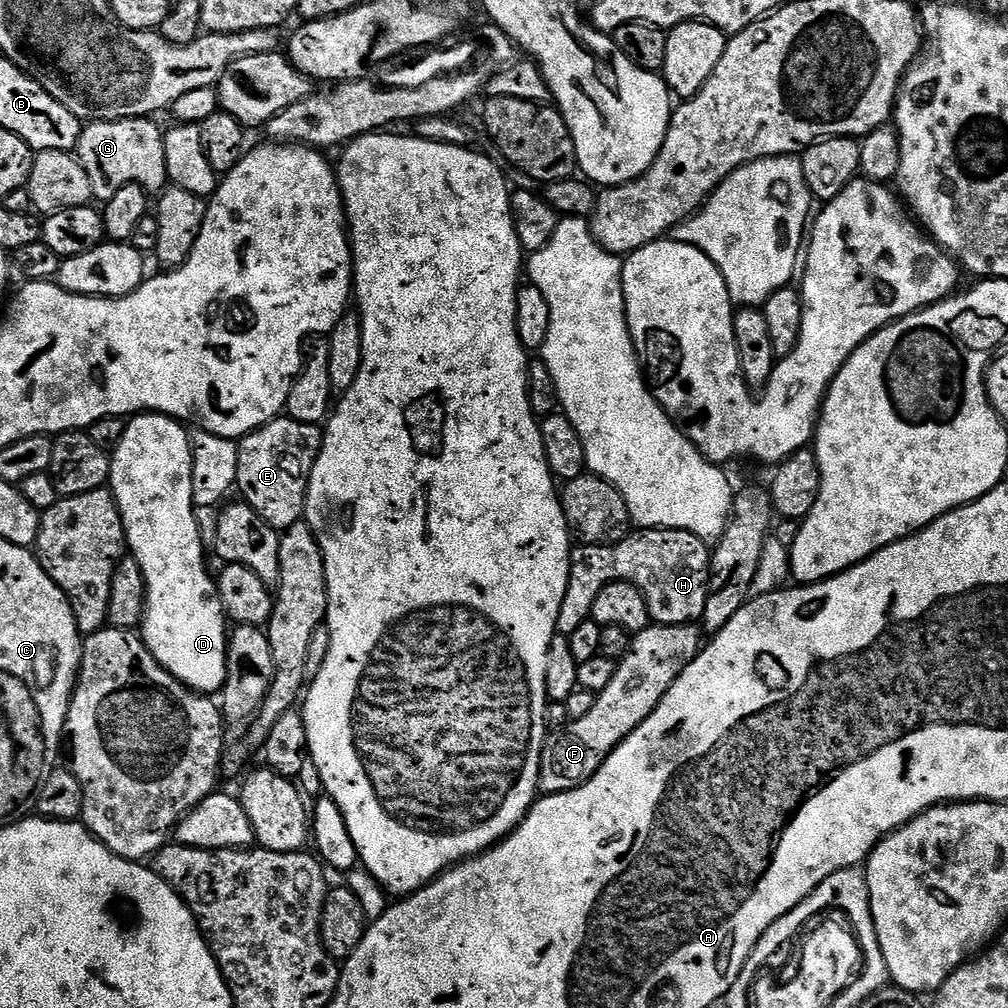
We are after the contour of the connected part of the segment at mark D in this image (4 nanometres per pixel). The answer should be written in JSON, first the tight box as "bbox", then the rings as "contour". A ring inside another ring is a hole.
{"bbox":[110,414,230,694],"contour":[[[137,414],[125,423],[122,442],[118,442],[110,459],[110,491],[124,519],[126,548],[144,575],[144,645],[152,657],[185,688],[201,694],[219,693],[224,687],[228,669],[230,624],[224,614],[217,581],[213,573],[212,576],[208,573],[208,564],[204,561],[204,540],[200,537],[200,524],[196,521],[198,512],[192,503],[192,441],[189,429],[171,416]]]}

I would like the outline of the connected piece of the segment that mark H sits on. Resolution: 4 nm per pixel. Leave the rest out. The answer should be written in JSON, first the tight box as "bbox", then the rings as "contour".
{"bbox":[557,528,712,636],"contour":[[[640,528],[629,531],[625,540],[617,544],[577,543],[570,554],[570,574],[566,594],[562,598],[562,610],[558,610],[557,633],[561,636],[574,634],[582,622],[592,615],[594,598],[607,584],[625,580],[633,584],[646,598],[648,614],[652,624],[696,624],[704,615],[708,597],[708,577],[712,567],[710,548],[703,540],[681,528]]]}

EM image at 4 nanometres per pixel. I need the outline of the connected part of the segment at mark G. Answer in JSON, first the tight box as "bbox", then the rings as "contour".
{"bbox":[74,116,169,201],"contour":[[[135,116],[129,120],[94,120],[83,125],[74,155],[82,170],[86,170],[86,178],[90,178],[90,190],[97,201],[114,198],[122,186],[131,184],[142,185],[149,194],[164,191],[169,183],[164,132],[154,121]]]}

